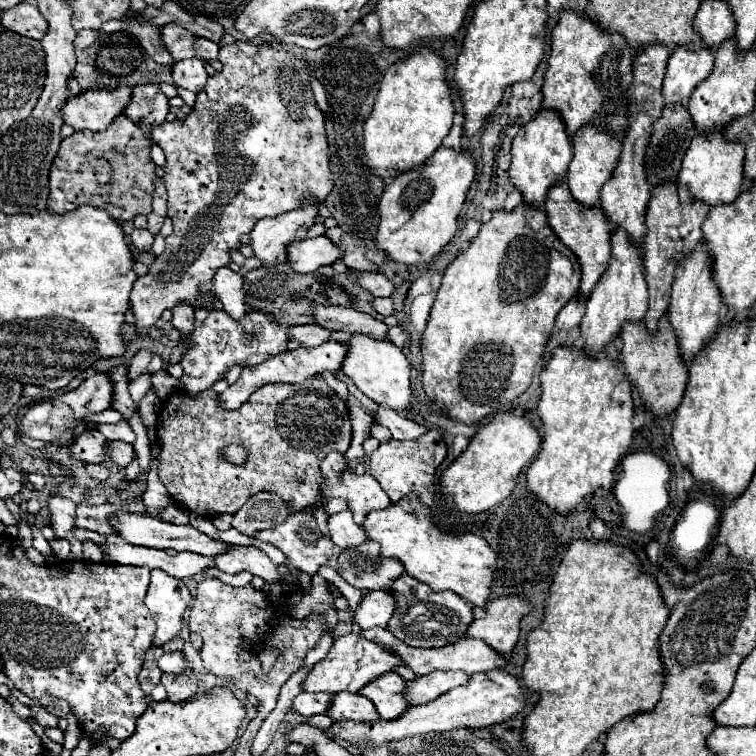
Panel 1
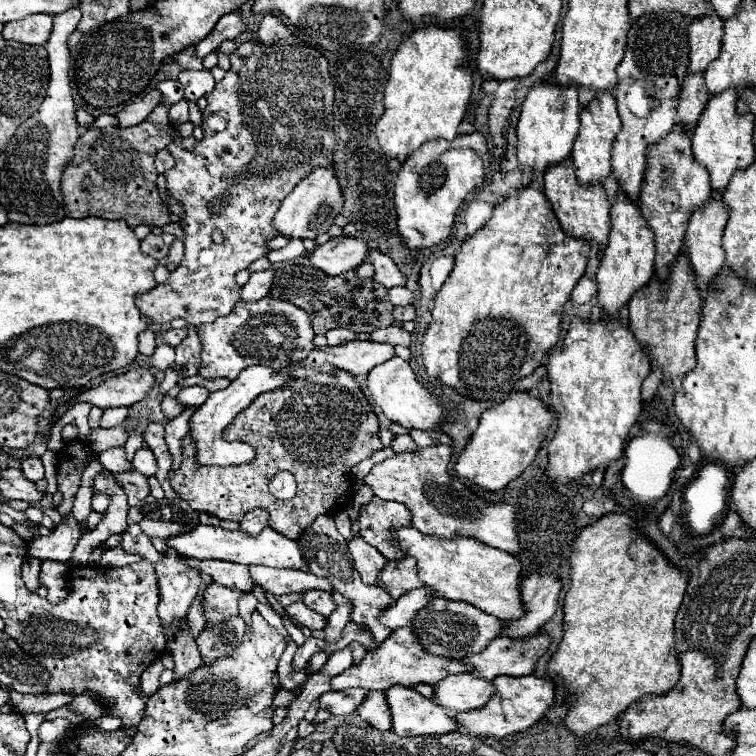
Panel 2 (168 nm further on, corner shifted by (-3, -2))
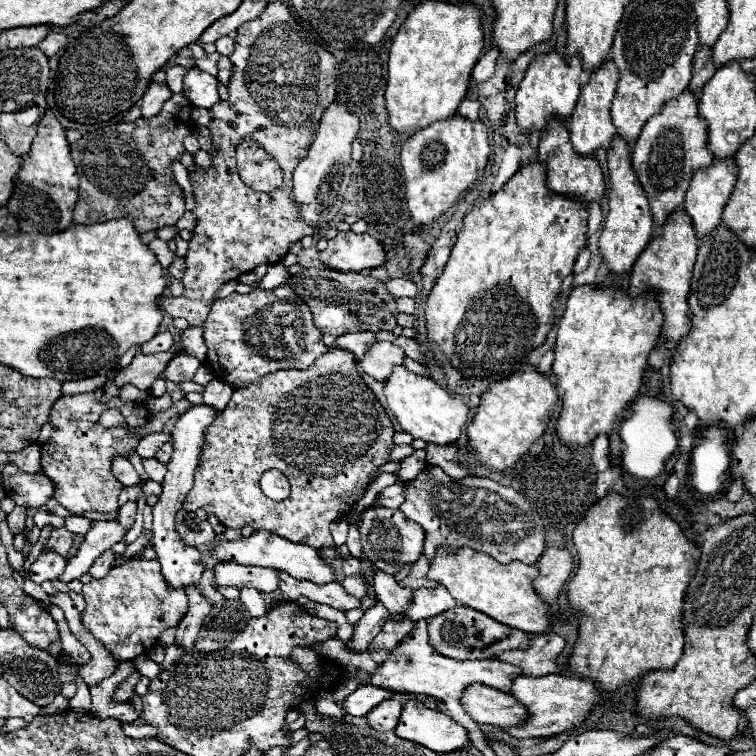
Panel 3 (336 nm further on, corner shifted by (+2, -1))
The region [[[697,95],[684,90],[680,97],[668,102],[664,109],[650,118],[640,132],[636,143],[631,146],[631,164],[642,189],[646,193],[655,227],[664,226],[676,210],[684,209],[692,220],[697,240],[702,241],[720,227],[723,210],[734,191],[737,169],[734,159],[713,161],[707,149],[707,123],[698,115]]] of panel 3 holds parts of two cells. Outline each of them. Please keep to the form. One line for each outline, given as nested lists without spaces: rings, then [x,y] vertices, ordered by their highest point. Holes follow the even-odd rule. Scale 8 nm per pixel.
[[[688,89],[684,90],[680,97],[668,102],[659,114],[655,114],[646,122],[636,143],[631,146],[632,168],[646,193],[655,227],[664,226],[673,212],[683,207],[693,174],[713,164],[713,156],[707,149],[707,123],[698,115],[698,100],[697,95],[689,92]]]
[[[734,159],[727,161],[713,161],[712,166],[704,170],[698,170],[693,174],[691,185],[685,194],[682,209],[686,211],[692,220],[692,227],[697,240],[702,241],[720,227],[723,210],[734,191],[737,169]]]

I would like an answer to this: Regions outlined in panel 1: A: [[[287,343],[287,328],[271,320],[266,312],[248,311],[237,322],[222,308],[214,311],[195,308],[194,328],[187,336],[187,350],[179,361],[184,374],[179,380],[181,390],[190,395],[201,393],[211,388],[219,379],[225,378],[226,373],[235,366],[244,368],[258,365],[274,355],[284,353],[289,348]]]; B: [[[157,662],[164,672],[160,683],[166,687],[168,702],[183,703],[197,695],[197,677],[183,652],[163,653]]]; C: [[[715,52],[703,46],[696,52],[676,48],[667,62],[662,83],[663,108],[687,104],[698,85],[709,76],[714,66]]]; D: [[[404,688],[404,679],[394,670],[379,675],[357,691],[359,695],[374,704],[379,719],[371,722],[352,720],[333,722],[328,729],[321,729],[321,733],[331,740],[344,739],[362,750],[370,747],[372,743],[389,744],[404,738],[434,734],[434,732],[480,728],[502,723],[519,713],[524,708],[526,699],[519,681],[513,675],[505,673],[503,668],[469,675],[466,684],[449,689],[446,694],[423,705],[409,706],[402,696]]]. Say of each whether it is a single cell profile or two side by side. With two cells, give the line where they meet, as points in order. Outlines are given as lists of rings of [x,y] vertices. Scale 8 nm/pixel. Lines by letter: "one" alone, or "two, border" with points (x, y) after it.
A: one
B: two, border (189, 664), (187, 670), (179, 674), (164, 673)
C: one
D: two, border (409, 707), (394, 718), (386, 719), (381, 716), (379, 717)

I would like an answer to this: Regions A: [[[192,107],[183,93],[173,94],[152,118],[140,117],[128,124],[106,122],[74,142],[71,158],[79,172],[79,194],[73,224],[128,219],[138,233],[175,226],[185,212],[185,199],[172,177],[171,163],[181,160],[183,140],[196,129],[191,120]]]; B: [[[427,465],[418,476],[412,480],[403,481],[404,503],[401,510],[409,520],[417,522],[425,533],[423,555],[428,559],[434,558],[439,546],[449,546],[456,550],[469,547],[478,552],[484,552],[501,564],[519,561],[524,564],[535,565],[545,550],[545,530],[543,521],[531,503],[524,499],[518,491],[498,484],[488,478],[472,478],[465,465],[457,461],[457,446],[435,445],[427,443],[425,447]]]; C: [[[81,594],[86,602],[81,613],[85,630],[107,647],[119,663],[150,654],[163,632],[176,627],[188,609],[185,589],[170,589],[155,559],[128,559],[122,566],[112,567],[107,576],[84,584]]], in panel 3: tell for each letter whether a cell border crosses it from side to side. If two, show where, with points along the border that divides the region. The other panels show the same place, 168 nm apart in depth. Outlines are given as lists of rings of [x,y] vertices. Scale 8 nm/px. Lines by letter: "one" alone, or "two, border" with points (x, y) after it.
A: one
B: two, border (427, 464), (437, 465), (451, 477), (459, 478), (469, 475)
C: one

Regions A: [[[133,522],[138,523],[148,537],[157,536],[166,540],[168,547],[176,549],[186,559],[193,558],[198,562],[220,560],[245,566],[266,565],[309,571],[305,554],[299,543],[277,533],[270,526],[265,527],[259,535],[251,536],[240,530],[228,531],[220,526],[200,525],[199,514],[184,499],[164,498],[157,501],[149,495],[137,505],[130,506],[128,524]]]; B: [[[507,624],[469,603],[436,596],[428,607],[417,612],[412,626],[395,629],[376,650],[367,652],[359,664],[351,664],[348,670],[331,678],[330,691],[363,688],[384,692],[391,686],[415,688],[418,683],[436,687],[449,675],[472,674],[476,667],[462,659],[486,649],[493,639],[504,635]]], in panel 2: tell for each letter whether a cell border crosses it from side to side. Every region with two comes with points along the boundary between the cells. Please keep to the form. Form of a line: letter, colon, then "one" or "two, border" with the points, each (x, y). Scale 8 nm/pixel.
A: two, border (200, 525), (187, 533), (179, 534), (166, 540)
B: two, border (412, 626), (419, 641), (434, 654), (461, 660)

